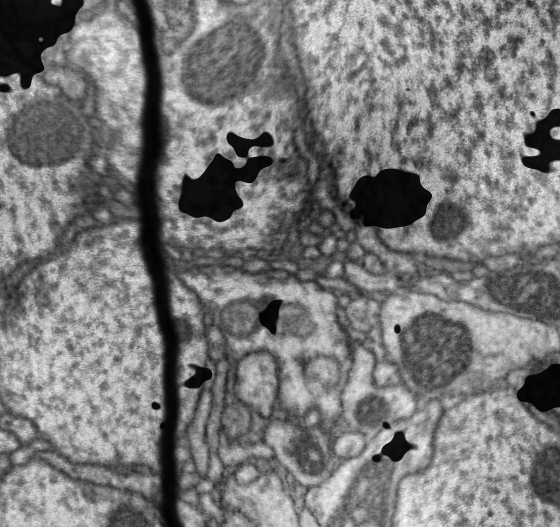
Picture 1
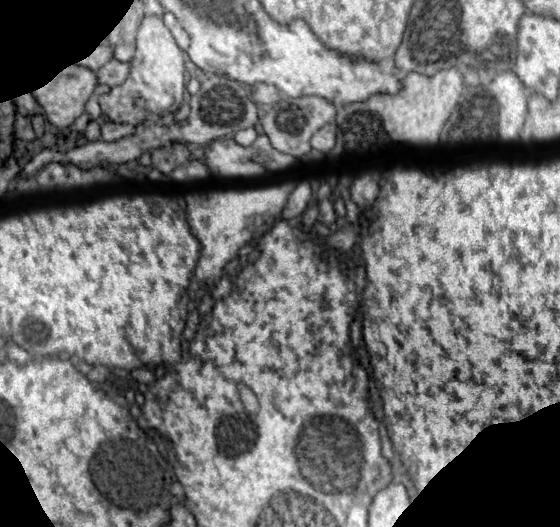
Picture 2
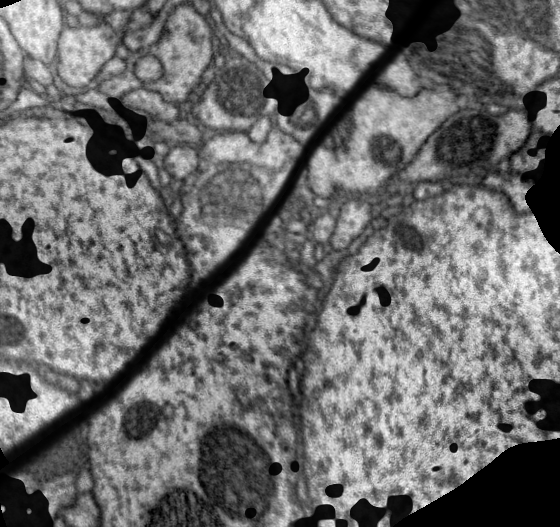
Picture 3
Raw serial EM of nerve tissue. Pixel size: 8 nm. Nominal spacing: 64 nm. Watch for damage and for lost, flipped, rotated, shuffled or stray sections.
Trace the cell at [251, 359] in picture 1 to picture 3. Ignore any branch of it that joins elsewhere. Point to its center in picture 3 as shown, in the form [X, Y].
[181, 161]

